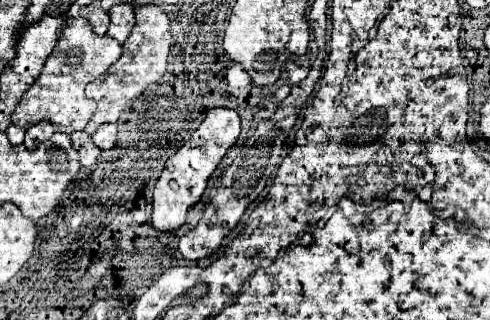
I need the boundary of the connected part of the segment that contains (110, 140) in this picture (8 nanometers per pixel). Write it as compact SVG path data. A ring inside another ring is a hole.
M104 123L98 127L98 131L92 135L92 141L100 149L112 149L116 145L116 125Z

